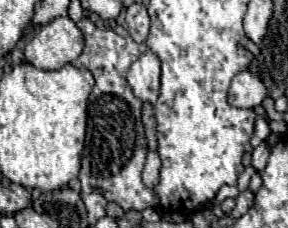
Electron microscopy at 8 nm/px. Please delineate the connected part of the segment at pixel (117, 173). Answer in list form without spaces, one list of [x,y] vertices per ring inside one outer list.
[[[82,17],[78,23],[86,45],[82,55],[72,61],[74,67],[88,69],[96,85],[88,99],[88,129],[86,129],[86,147],[82,153],[80,183],[82,193],[98,189],[108,201],[118,203],[124,211],[142,211],[146,207],[156,207],[158,199],[152,189],[142,183],[142,171],[146,161],[146,137],[140,121],[142,101],[132,93],[126,83],[128,67],[146,51],[146,45],[138,45],[130,37],[120,37],[112,29],[96,27],[88,17]]]

